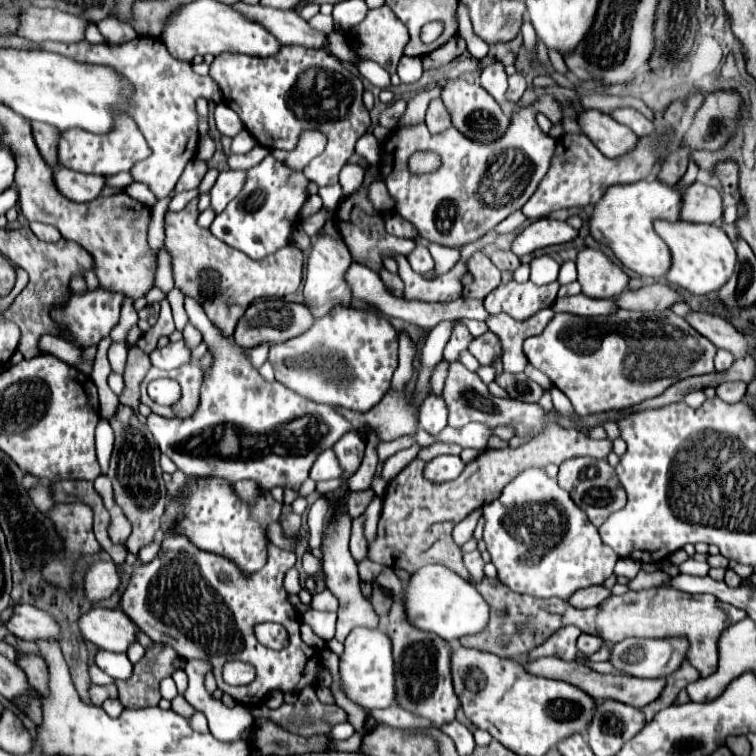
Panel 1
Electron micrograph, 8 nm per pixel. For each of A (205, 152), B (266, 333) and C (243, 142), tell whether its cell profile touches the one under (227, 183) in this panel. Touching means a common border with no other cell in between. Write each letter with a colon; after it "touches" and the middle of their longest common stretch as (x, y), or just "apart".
A: apart
B: apart
C: apart

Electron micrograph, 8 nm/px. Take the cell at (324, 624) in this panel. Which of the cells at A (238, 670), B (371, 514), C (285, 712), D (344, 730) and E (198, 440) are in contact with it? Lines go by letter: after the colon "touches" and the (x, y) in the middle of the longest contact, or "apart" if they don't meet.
A: apart
B: apart
C: apart
D: apart
E: apart

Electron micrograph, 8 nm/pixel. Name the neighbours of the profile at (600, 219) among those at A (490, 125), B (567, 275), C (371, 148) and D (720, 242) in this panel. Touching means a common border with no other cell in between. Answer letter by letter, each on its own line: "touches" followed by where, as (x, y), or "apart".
A: apart
B: apart
C: apart
D: touches (663, 239)

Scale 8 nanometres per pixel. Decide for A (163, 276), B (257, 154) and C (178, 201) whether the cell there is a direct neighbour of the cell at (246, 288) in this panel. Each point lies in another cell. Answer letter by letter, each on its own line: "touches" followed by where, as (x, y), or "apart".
A: touches (170, 268)
B: apart
C: touches (183, 206)

